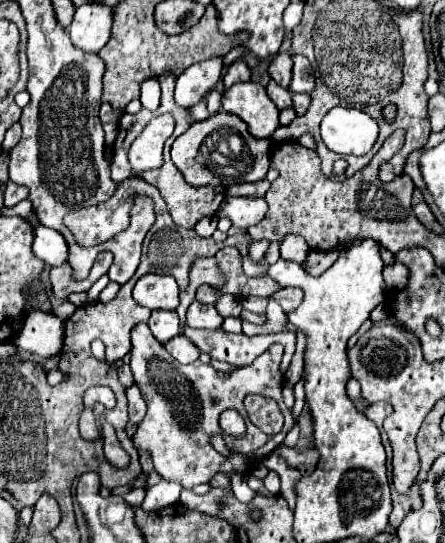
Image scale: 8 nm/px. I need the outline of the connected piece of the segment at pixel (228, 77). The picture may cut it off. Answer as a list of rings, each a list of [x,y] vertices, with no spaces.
[[[236,60],[236,62],[226,70],[222,82],[224,82],[226,88],[230,88],[230,86],[236,84],[236,82],[248,82],[250,76],[252,76],[252,72],[250,72],[248,64],[246,64],[244,60]]]

